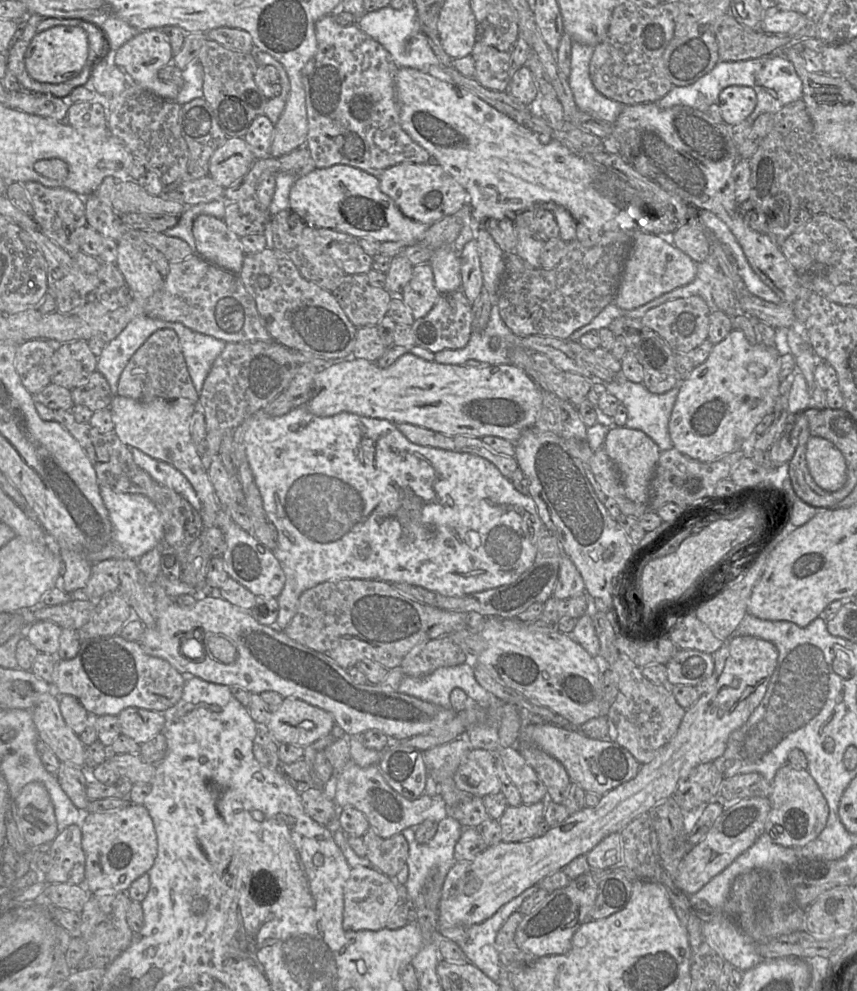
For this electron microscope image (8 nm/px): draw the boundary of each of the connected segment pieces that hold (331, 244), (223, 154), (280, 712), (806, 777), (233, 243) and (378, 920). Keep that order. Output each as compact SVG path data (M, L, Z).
M327 228L314 229L315 241L345 274L367 274L372 270L373 257L359 244L359 238Z
M241 137L228 138L212 155L209 174L216 184L227 188L242 179L256 161Z
M286 697L280 706L272 711L270 719L265 725L279 744L294 744L306 747L329 735L336 724L329 712L303 700Z
M789 763L783 765L772 781L770 795L771 811L766 821L765 832L774 843L784 847L803 847L815 840L826 826L829 806L813 777L807 770L797 769Z
M201 214L193 222L196 254L229 272L241 271L245 253L240 237L222 219Z
M364 866L352 867L350 875L345 882L343 890L343 928L345 930L359 931L371 930L377 931L386 928L386 923L394 909L401 901L398 892L397 883L387 875L376 868L367 868Z

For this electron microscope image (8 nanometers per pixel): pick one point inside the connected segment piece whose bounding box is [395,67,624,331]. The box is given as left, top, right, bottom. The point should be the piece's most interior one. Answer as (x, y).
(505, 169)

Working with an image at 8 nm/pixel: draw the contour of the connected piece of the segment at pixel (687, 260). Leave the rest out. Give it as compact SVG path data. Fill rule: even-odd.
M651 233L630 234L632 241L624 263L620 286L613 302L616 306L632 310L694 280L698 264L672 244L669 237Z

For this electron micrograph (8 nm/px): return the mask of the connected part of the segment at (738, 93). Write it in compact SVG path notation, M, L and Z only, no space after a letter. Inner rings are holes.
M746 86L724 88L716 103L720 109L723 123L733 126L747 119L757 104L755 91Z

